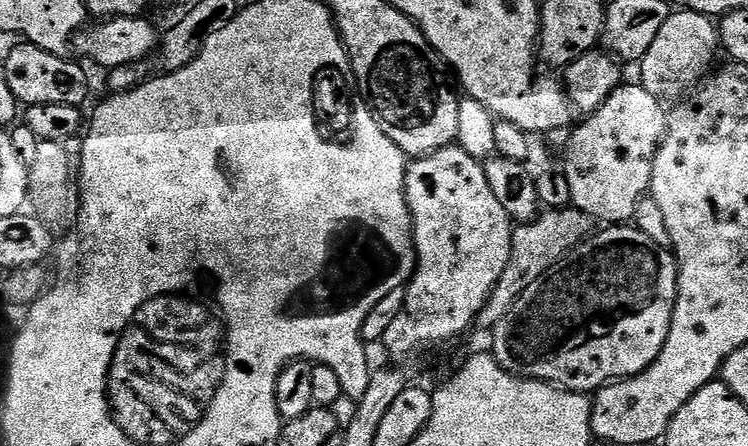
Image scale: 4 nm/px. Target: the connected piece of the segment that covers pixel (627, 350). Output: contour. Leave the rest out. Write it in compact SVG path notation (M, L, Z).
M604 226L601 229L601 232L599 229L587 240L583 240L581 244L571 248L558 263L550 266L550 270L546 270L542 274L542 278L538 278L538 282L530 282L530 286L526 286L526 290L522 290L522 294L516 299L514 306L510 306L507 314L497 322L495 328L491 329L491 355L495 356L496 361L510 374L521 376L527 380L544 380L548 384L555 384L558 388L566 389L567 392L592 394L603 388L605 384L611 384L646 371L658 358L658 354L670 334L672 311L676 305L676 257L669 249L656 245L635 226Z

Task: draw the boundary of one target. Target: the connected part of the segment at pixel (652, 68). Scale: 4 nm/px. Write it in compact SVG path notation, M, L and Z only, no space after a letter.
M687 10L673 11L662 30L658 30L658 38L654 38L650 50L646 50L643 60L639 61L639 83L657 94L663 93L664 87L672 88L675 84L695 85L703 81L713 67L716 48L718 52L718 28L709 17Z

